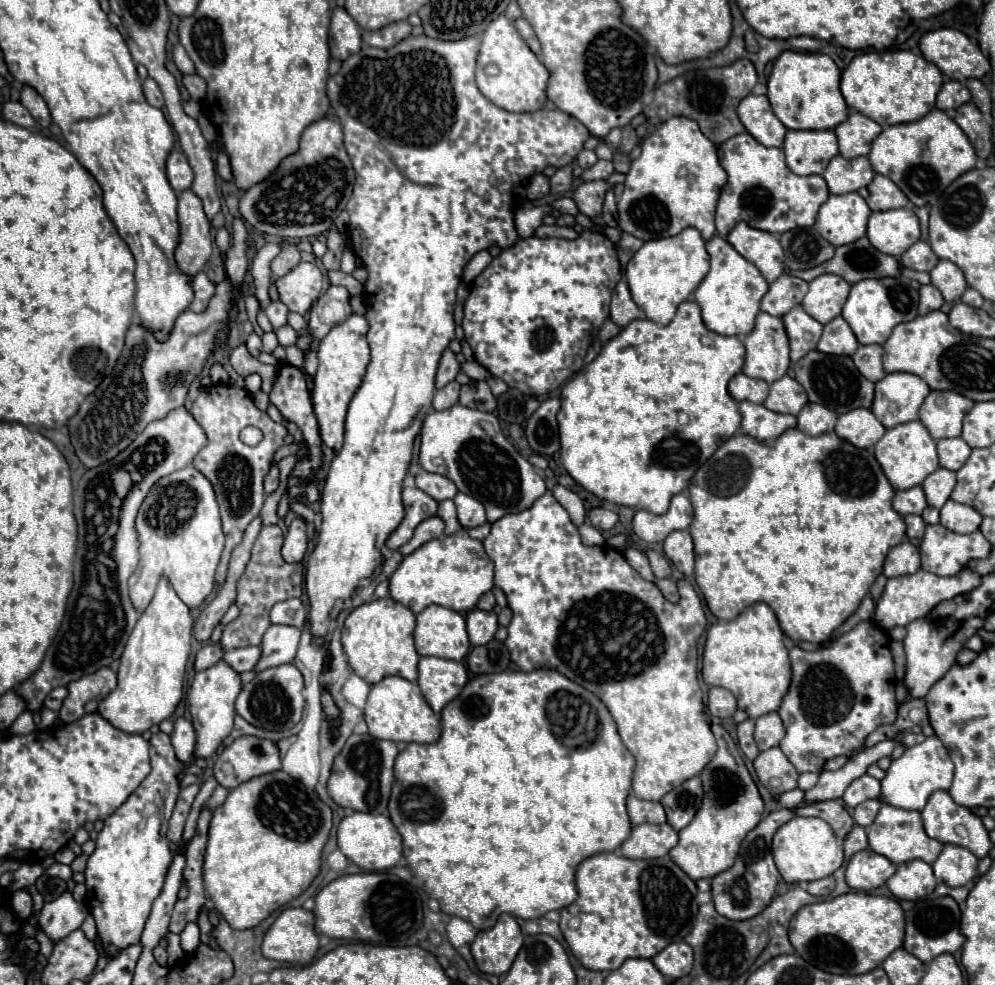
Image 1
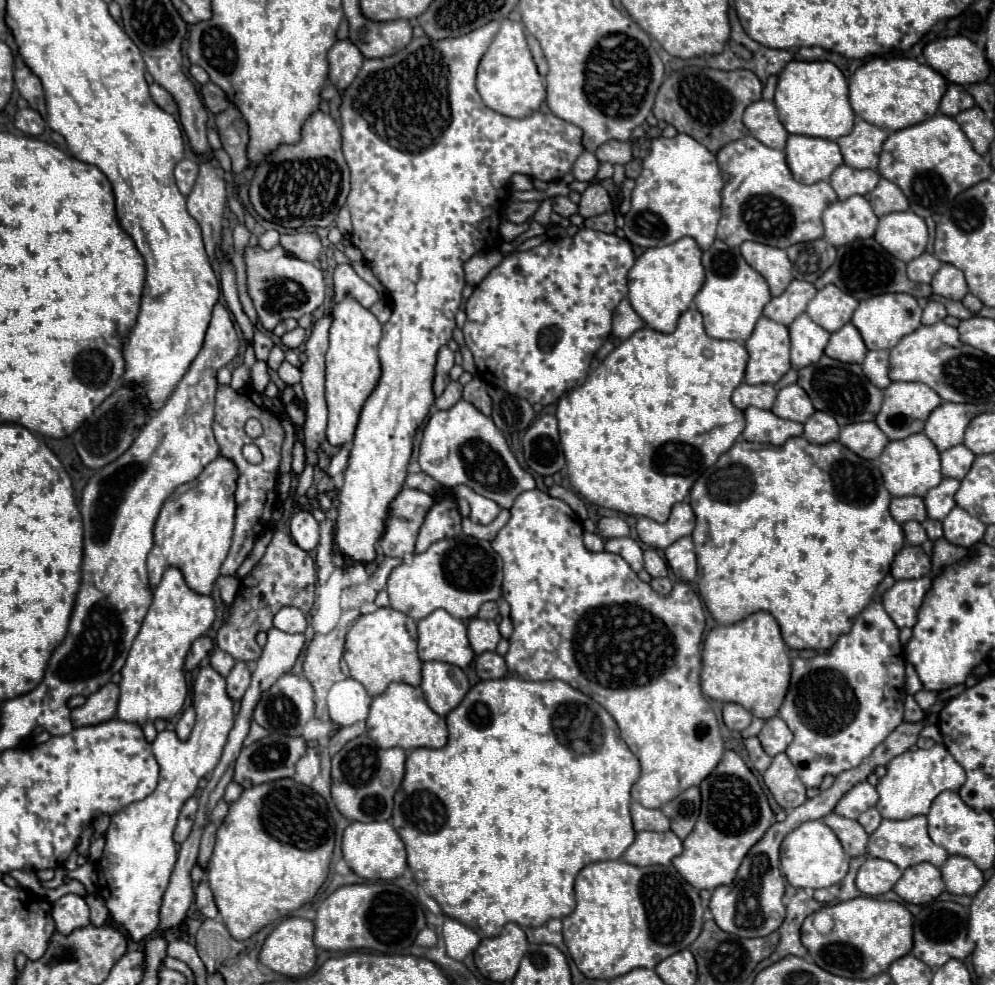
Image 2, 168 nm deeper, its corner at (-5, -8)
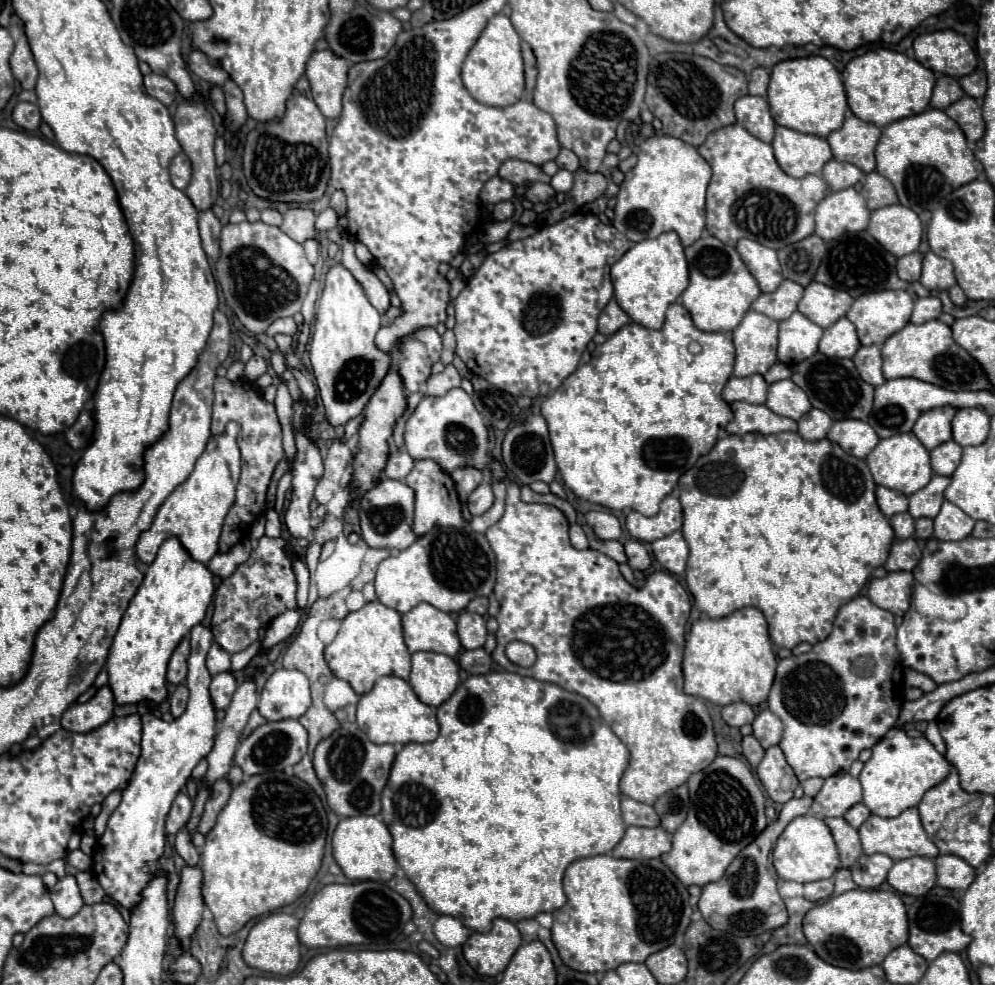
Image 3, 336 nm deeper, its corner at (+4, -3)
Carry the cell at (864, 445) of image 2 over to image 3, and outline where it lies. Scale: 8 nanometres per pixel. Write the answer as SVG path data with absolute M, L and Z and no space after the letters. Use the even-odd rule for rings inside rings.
M859 419L835 421L827 439L837 443L843 451L859 459L865 459L869 451L879 443L879 437L873 431L873 427L869 427L869 423L859 421Z

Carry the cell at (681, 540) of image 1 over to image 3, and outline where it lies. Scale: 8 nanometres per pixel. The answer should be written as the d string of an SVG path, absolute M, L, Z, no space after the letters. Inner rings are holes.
M675 531L663 539L657 539L653 545L653 555L661 563L663 569L667 569L673 575L681 575L687 565L689 547L681 535L681 531Z

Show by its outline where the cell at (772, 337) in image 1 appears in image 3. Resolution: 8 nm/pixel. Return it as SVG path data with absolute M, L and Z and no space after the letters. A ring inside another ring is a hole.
M749 311L743 321L733 329L733 343L735 343L735 377L749 377L749 375L765 375L767 369L777 361L777 321Z

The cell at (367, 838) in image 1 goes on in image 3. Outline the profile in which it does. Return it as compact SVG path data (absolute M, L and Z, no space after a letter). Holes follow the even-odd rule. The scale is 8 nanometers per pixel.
M357 815L341 819L333 833L335 861L343 869L345 877L349 877L353 881L361 881L361 879L389 881L397 869L397 861L393 857L391 845L393 845L393 839L391 839L389 829L376 816Z

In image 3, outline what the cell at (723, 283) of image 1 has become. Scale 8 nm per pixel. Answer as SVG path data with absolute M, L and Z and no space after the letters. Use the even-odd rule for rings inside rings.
M705 233L685 249L685 255L689 261L689 287L681 293L681 303L691 313L695 327L701 331L731 333L751 309L751 303L761 295L757 281L737 255L735 247L721 243L713 235Z

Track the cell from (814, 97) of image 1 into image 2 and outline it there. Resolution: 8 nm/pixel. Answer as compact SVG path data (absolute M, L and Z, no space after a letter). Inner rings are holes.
M790 62L780 72L774 104L790 134L838 140L852 132L854 110L848 102L848 82L832 62Z

